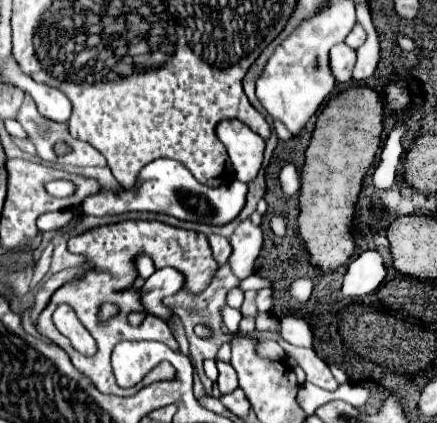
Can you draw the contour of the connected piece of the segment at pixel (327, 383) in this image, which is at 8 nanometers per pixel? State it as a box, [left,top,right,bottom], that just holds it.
[279,340,339,390]

